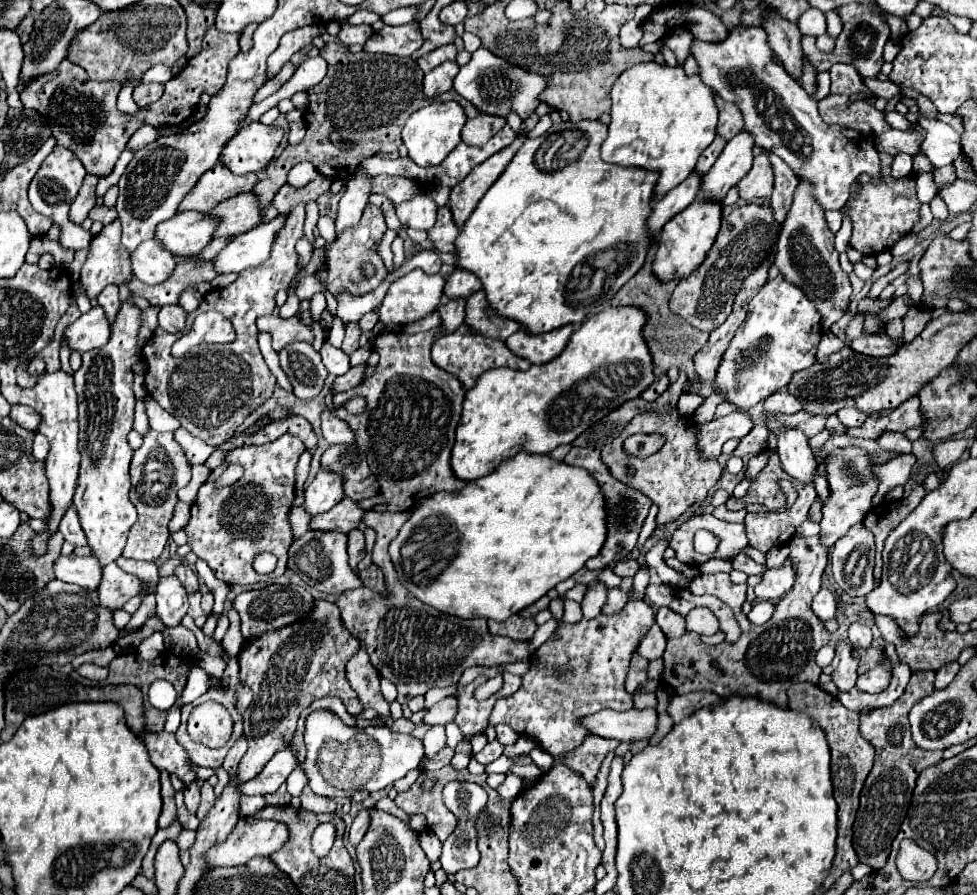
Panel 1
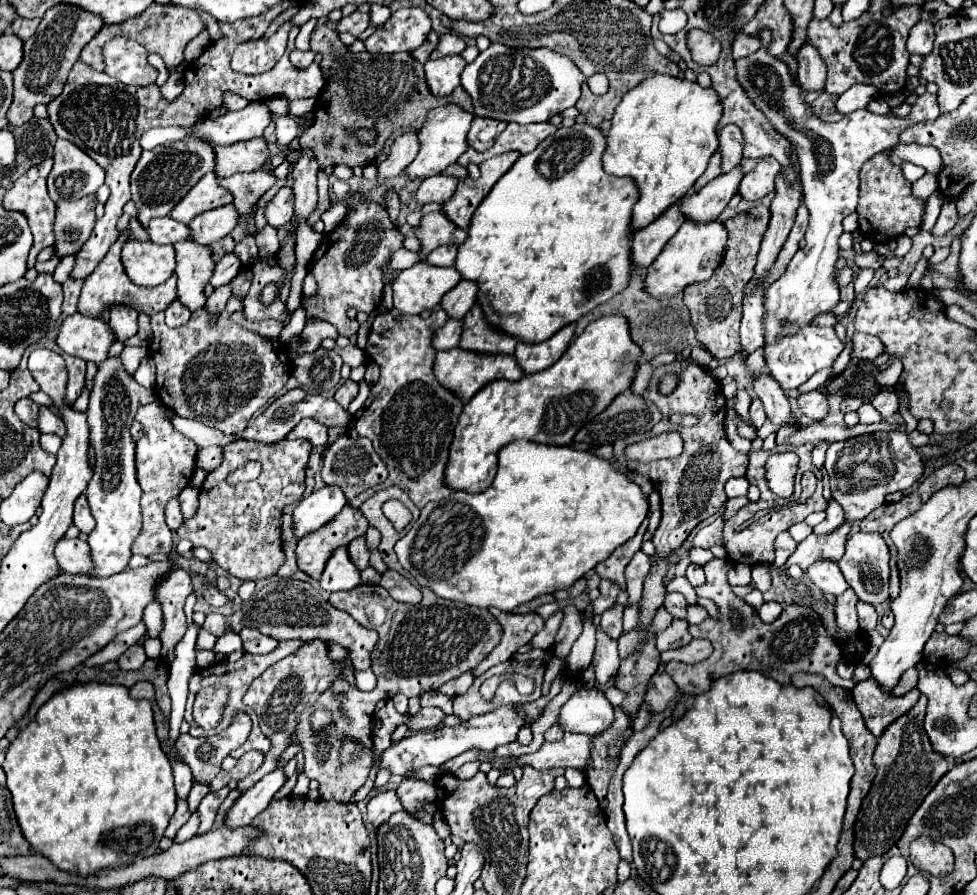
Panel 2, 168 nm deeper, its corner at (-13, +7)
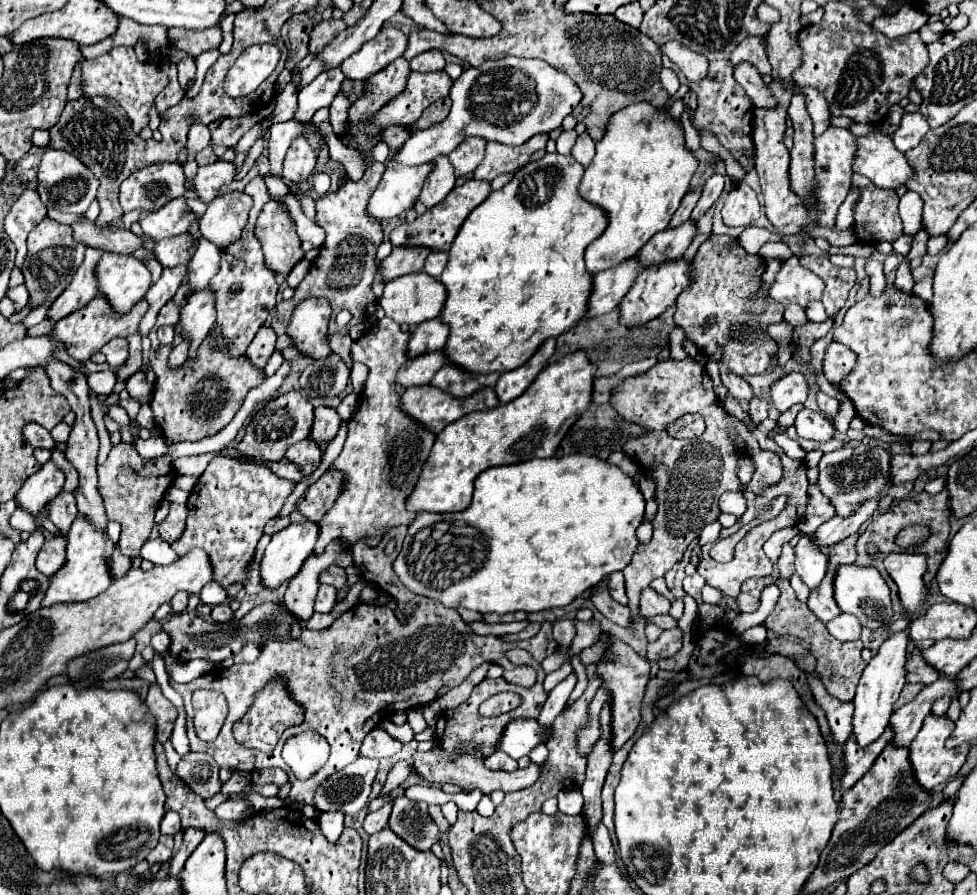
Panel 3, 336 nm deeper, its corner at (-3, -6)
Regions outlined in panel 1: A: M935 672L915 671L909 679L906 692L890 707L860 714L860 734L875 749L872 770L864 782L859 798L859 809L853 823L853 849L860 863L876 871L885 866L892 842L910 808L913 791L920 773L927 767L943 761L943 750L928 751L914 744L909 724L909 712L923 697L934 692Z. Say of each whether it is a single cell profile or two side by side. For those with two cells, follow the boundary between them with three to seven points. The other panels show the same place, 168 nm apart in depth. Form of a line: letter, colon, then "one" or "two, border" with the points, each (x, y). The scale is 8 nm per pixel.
A: one

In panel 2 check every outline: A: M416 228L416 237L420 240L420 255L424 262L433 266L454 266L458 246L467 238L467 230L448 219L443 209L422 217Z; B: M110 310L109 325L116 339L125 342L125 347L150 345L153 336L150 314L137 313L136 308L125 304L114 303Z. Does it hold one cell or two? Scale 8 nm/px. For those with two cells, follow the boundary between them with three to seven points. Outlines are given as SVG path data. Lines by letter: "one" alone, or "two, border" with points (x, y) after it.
A: two, border (457, 247), (453, 243), (439, 245), (423, 258)
B: two, border (139, 313), (136, 331), (123, 340)

